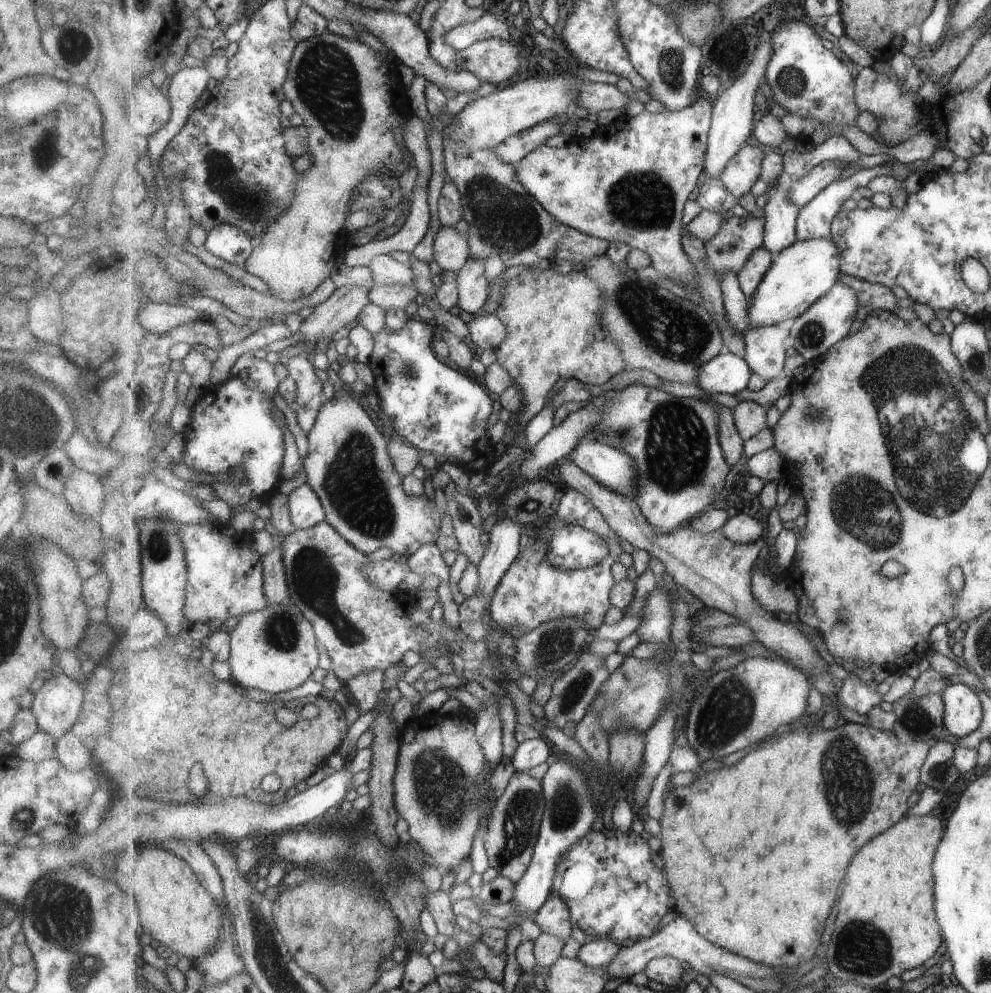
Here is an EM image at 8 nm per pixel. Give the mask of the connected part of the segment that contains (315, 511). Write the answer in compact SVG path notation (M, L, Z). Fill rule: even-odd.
M308 482L289 494L289 508L297 529L314 528L326 521L325 508Z

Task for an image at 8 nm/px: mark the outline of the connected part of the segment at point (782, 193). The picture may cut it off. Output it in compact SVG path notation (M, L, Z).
M790 181L779 182L768 189L768 201L763 212L766 217L766 241L764 248L774 256L799 241L797 222L799 206L789 200Z

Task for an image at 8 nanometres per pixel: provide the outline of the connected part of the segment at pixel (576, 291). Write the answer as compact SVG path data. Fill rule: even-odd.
M548 265L530 268L517 278L502 283L502 286L504 294L501 294L494 314L507 326L509 340L496 349L496 356L498 364L510 375L513 385L523 392L523 410L517 431L523 436L527 424L545 408L551 388L561 378L574 378L587 385L607 384L613 376L627 370L627 364L623 352L615 342L611 342L611 336L607 336L603 326L602 290L585 274L583 267L575 267L567 274L559 274Z

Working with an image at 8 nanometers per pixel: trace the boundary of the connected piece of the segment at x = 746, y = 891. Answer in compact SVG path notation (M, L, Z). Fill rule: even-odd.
M847 720L838 721L835 728L829 730L829 734L833 736L825 736L825 730L817 726L811 726L807 730L801 728L799 734L811 734L811 736L779 736L779 738L767 740L763 746L755 748L739 766L713 770L705 774L701 772L695 784L691 784L689 788L677 786L665 798L664 813L659 820L663 828L661 838L663 870L676 903L677 915L691 922L696 932L712 944L729 950L737 956L749 958L753 962L767 964L773 968L794 969L815 958L819 946L825 941L823 932L827 928L831 910L837 902L839 886L843 884L849 862L875 836L890 830L908 815L909 798L917 790L919 782L923 783L923 766L934 744L934 742L917 742L903 745L903 742L899 741L899 736L893 732L872 729L868 724L861 726L849 723Z

